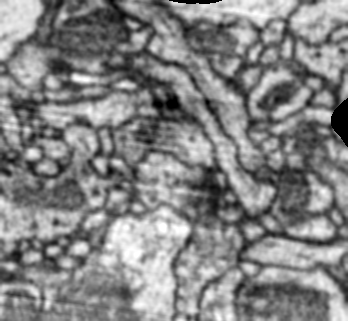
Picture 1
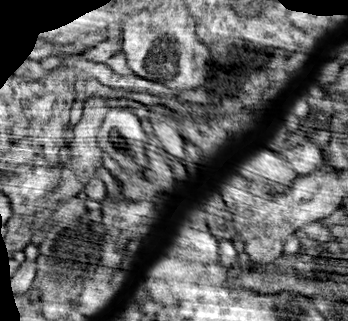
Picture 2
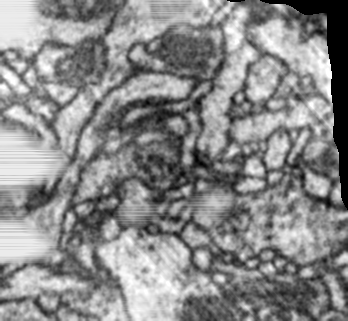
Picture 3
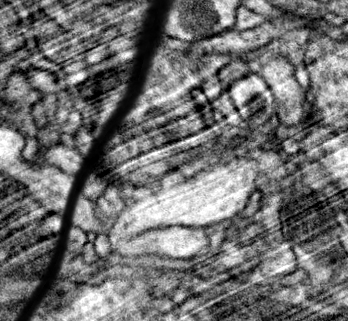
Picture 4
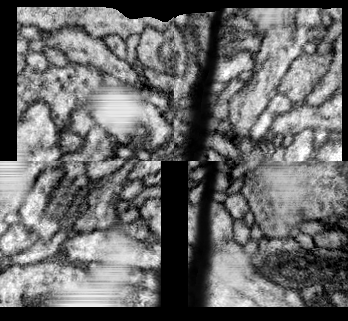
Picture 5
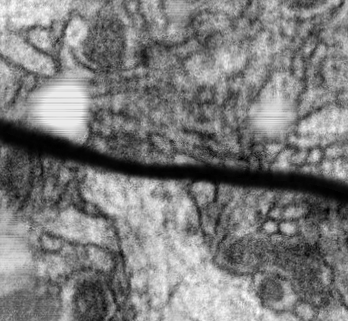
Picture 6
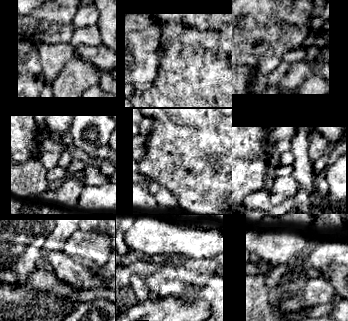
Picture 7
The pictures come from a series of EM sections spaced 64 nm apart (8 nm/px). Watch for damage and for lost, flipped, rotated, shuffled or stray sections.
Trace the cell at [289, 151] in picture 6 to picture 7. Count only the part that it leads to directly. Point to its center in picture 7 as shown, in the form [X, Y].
[283, 188]

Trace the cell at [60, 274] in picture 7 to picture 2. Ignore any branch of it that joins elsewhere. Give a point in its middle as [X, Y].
[94, 300]

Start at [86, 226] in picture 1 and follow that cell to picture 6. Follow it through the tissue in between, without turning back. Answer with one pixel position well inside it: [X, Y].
[203, 193]

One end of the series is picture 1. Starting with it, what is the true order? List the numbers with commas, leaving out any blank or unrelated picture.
1, 3, 5, 6, 2, 4, 7

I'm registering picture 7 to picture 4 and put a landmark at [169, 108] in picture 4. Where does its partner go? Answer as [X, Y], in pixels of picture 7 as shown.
[176, 136]

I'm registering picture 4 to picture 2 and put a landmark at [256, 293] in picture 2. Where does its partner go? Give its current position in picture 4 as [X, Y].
[78, 279]

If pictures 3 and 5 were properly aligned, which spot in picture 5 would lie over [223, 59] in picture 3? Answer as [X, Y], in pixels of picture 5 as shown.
[264, 53]

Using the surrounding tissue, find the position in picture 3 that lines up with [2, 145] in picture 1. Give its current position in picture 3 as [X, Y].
[289, 158]

